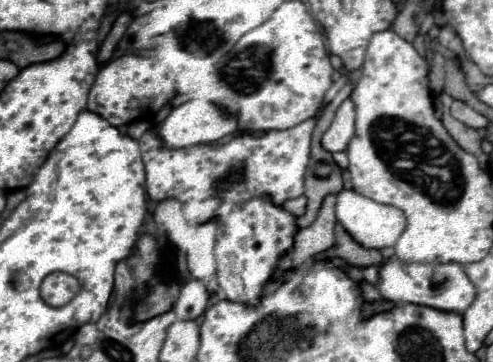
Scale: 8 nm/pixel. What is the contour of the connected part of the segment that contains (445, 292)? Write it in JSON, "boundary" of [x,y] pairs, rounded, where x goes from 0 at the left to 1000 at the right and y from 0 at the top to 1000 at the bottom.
{"boundary":[[[807,713],[783,718],[767,746],[767,801],[775,823],[791,834],[836,834],[852,845],[876,845],[888,856],[909,862],[941,862],[966,823],[966,790],[945,762],[937,729],[909,724],[909,729],[856,729],[836,724],[819,729]]]}

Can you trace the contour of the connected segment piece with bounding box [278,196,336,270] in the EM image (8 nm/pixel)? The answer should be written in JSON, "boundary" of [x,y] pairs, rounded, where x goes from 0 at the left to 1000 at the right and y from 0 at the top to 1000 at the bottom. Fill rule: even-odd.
{"boundary":[[[682,541],[657,547],[641,608],[625,630],[613,630],[596,646],[596,680],[568,713],[564,746],[604,740],[617,718],[625,718],[645,696],[665,691],[677,674],[677,619],[682,619],[677,564]]]}

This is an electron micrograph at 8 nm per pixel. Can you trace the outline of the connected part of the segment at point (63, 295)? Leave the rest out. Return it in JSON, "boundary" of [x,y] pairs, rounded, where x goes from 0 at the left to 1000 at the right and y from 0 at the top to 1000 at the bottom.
{"boundary":[[[130,751],[97,757],[85,773],[81,818],[97,845],[134,845],[162,801],[162,779]]]}

